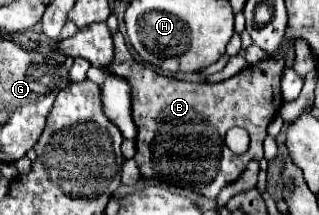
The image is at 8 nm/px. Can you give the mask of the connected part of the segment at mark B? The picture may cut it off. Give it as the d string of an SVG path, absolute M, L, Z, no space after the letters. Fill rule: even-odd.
M119 31L113 35L113 47L115 47L113 61L105 67L105 71L125 79L131 85L133 121L137 125L135 161L137 161L143 177L159 179L177 191L199 193L199 195L205 195L209 199L215 199L227 183L235 181L245 171L245 167L251 159L261 159L263 141L267 137L267 125L271 123L271 119L279 113L279 109L283 105L279 81L281 81L281 73L285 69L285 63L281 57L279 59L267 57L255 65L249 65L247 69L243 69L235 77L221 81L221 83L189 83L189 81L163 77L163 75L155 73L151 67L145 67L139 61L135 61L135 57L129 53L125 39ZM231 127L243 127L251 137L249 149L243 155L235 155L225 145L225 133Z

